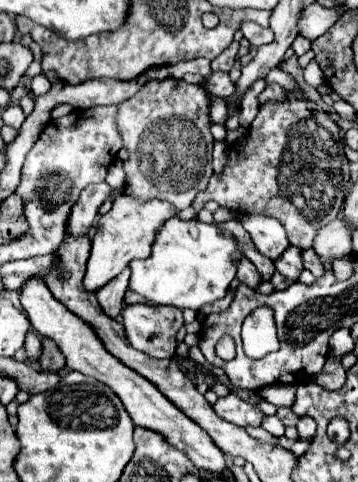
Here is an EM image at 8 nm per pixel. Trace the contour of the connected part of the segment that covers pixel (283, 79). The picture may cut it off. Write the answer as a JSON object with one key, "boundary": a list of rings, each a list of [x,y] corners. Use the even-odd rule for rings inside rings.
{"boundary":[[[278,67],[270,70],[270,72],[265,77],[265,80],[267,81],[267,83],[278,83],[288,91],[297,92],[297,98],[299,99],[304,99],[306,97],[300,87],[293,80],[293,78]]]}

